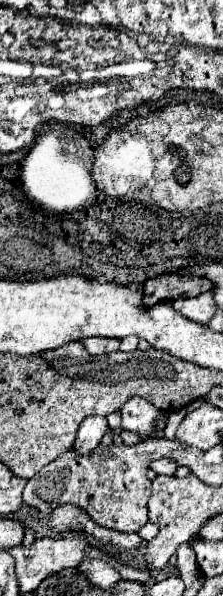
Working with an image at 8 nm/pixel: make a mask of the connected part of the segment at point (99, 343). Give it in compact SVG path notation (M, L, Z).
M86 338L84 346L90 354L108 354L120 348L120 340L106 340L106 338Z

